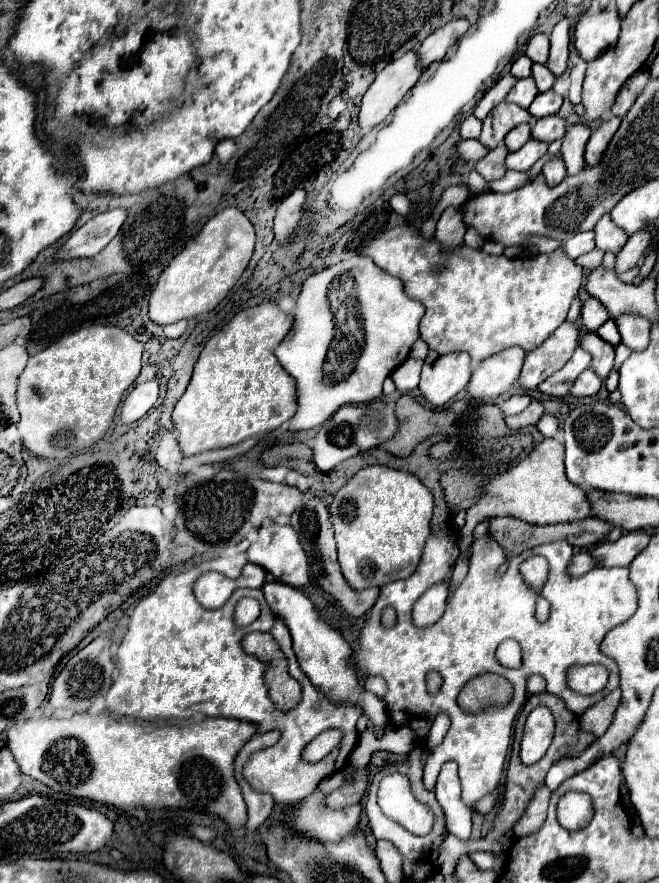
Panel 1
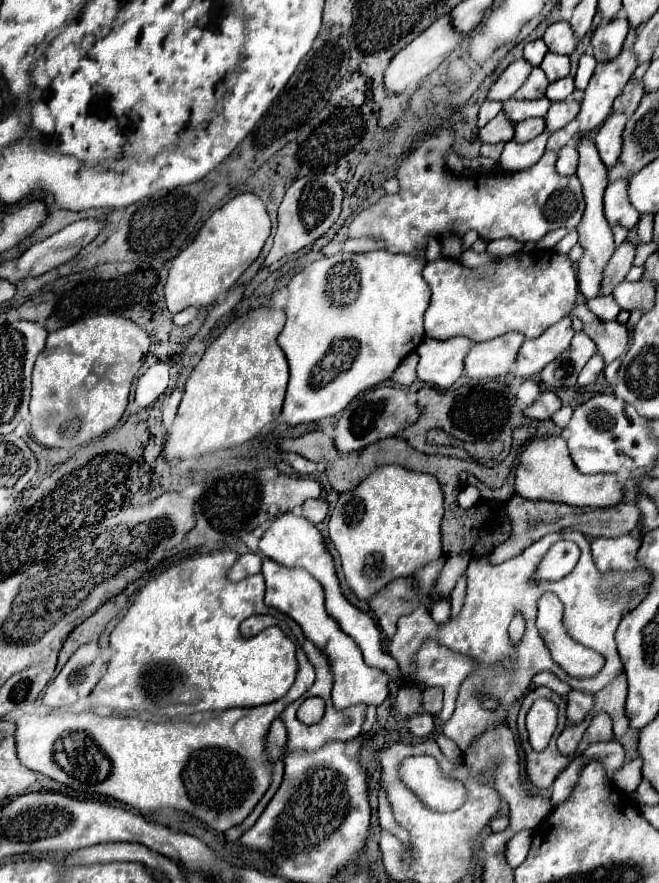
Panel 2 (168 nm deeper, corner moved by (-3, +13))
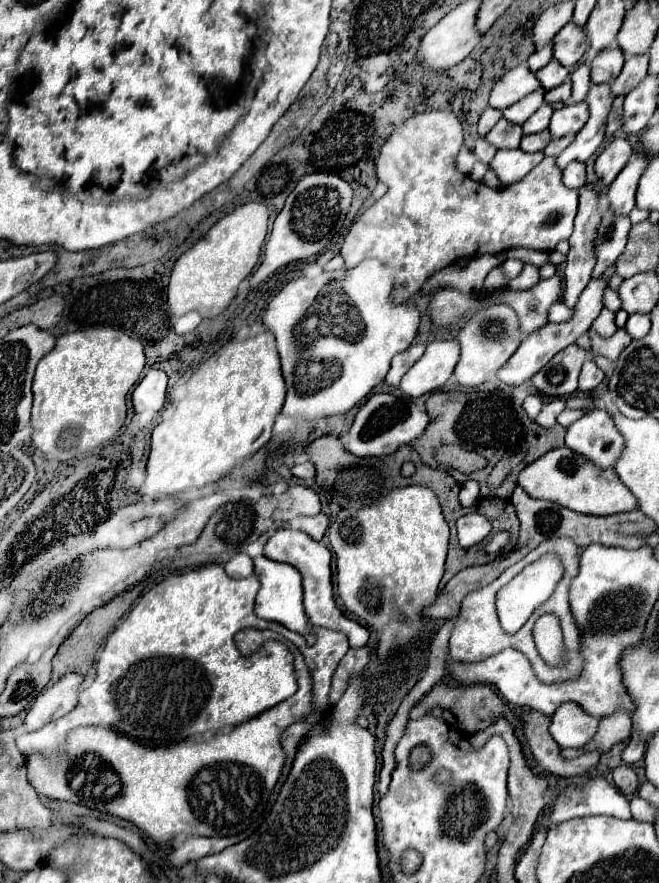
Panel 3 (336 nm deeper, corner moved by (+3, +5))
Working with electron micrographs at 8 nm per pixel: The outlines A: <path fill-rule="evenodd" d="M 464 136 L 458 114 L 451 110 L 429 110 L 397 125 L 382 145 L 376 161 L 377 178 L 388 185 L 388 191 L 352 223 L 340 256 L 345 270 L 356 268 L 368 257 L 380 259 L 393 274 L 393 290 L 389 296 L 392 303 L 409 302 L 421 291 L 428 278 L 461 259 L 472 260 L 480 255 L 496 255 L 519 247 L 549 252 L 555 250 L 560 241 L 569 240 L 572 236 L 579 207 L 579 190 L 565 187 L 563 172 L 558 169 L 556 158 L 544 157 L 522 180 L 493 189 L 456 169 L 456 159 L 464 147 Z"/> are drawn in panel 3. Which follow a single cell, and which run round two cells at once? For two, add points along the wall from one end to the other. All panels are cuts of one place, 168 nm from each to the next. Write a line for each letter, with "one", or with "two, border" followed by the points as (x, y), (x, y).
A: one

